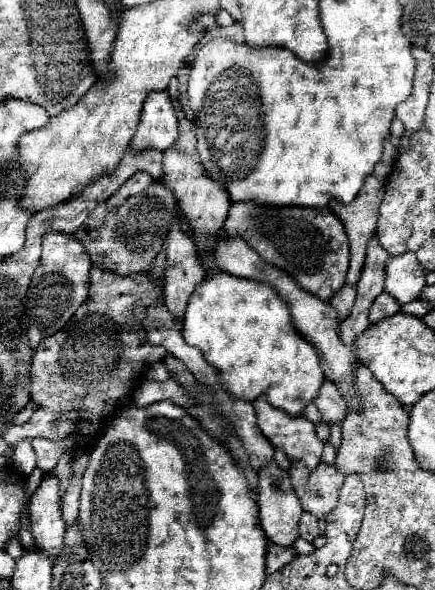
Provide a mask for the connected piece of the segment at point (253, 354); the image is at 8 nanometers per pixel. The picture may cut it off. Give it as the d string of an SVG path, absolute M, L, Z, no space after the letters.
M227 272L209 274L191 294L183 318L183 338L201 350L203 358L221 372L221 384L239 400L267 396L269 404L299 416L313 402L325 380L315 348L295 332L289 308L263 282L237 278Z

